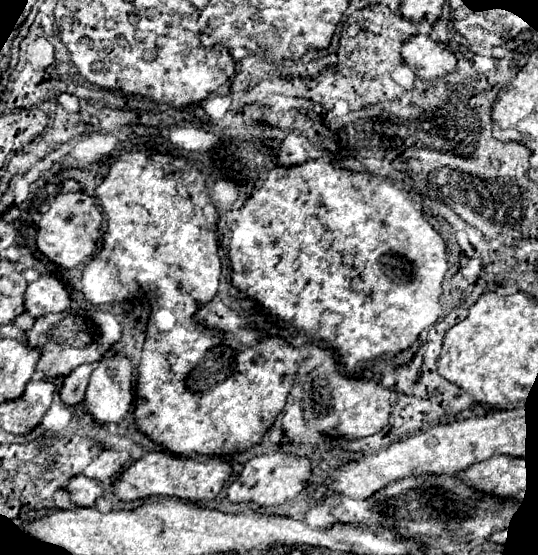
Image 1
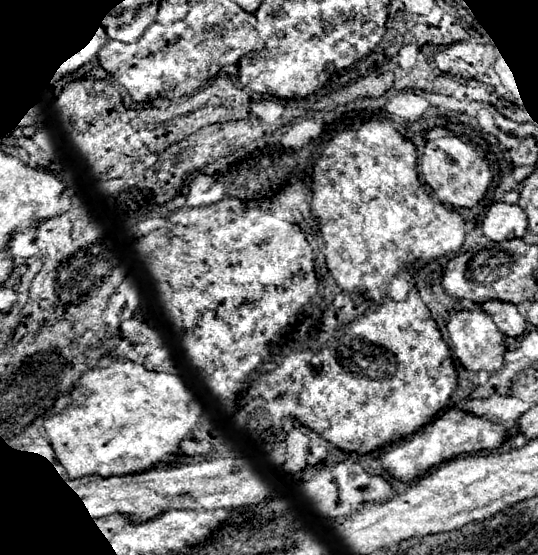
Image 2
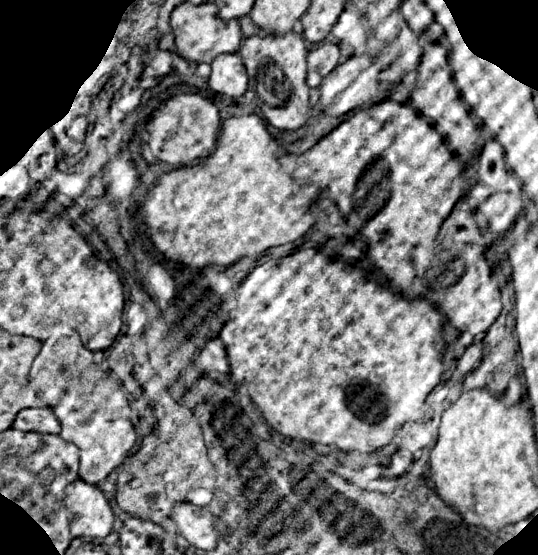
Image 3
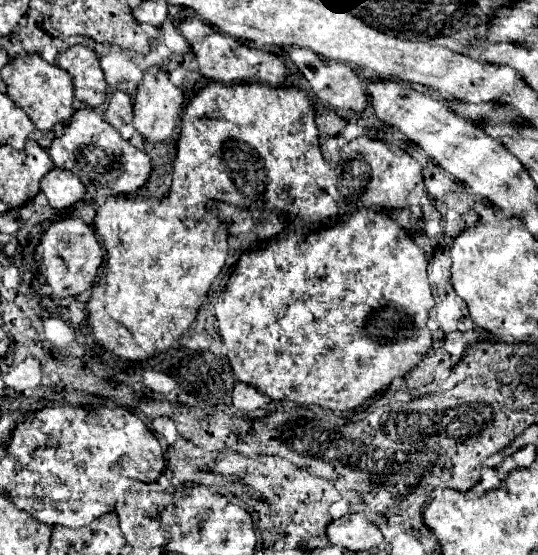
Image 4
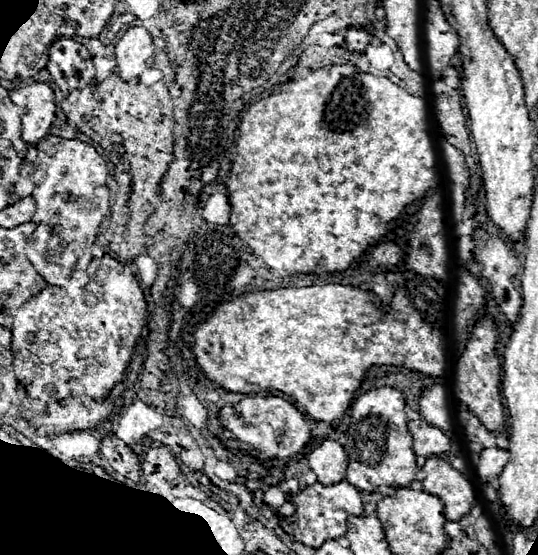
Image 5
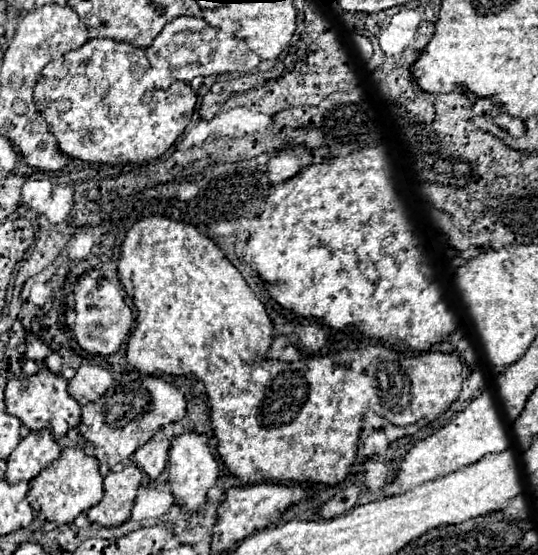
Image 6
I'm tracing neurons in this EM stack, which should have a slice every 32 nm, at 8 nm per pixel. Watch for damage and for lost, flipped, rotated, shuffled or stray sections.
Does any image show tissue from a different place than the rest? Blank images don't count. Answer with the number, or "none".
none

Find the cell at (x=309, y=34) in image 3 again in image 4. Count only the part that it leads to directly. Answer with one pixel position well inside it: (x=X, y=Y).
(x=88, y=84)

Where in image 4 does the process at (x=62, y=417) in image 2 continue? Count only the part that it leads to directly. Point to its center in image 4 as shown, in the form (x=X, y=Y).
(x=512, y=285)

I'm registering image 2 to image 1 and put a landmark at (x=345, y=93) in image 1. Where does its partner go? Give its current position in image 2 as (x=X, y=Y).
(x=129, y=155)

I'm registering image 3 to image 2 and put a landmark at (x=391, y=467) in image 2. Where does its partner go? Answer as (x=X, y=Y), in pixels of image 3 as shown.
(x=471, y=148)

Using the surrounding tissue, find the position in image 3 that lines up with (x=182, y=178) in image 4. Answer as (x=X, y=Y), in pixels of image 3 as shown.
(x=321, y=152)

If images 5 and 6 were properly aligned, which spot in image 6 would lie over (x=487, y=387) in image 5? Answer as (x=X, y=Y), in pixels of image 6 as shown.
(x=252, y=521)

